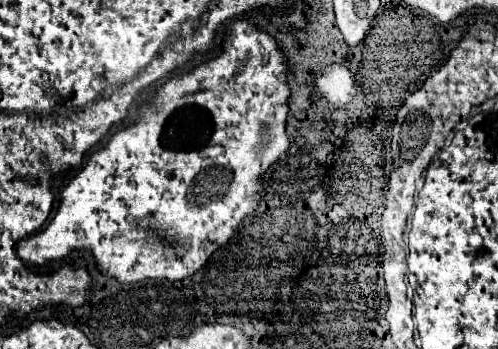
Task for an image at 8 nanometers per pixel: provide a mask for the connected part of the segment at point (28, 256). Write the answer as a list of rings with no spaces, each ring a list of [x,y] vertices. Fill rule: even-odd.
[[[230,20],[226,24],[226,42],[224,42],[224,52],[194,68],[192,72],[188,74],[176,74],[174,78],[170,78],[162,88],[156,90],[156,96],[152,98],[152,102],[140,112],[140,118],[136,124],[124,128],[124,130],[118,130],[110,142],[94,152],[88,162],[76,172],[76,176],[72,176],[64,188],[60,190],[62,192],[62,200],[48,224],[46,230],[34,234],[32,238],[28,240],[22,240],[18,244],[18,256],[24,260],[24,262],[32,262],[36,266],[42,266],[42,264],[48,264],[52,260],[60,260],[64,258],[66,254],[70,254],[72,250],[90,250],[98,262],[98,268],[100,272],[108,274],[108,276],[114,276],[118,278],[118,282],[136,282],[136,280],[144,280],[144,278],[166,278],[166,280],[182,280],[186,276],[192,276],[210,256],[214,250],[218,250],[220,246],[224,246],[228,242],[228,238],[234,234],[236,226],[244,220],[244,216],[248,216],[254,206],[260,202],[260,196],[258,192],[262,190],[262,184],[258,184],[258,178],[268,170],[268,166],[272,162],[276,162],[288,148],[288,138],[286,138],[286,130],[284,130],[284,124],[286,124],[286,114],[288,114],[288,96],[290,96],[290,88],[286,84],[286,58],[282,56],[282,52],[278,50],[278,44],[264,32],[260,32],[258,28],[254,28],[252,24],[248,24],[246,20]],[[144,214],[152,214],[152,220],[148,226],[142,226],[142,216]]]

